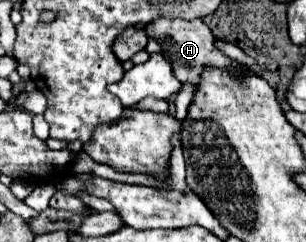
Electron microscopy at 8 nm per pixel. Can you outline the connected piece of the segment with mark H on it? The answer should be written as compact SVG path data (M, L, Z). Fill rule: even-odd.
M156 19L152 23L146 25L146 31L150 35L146 51L148 53L162 53L166 55L166 59L172 63L174 73L178 75L178 79L182 83L192 83L194 87L200 81L200 73L206 65L214 65L214 67L232 67L232 59L226 57L224 53L220 53L214 47L216 37L212 35L212 31L204 25L202 19L194 19L194 21L182 21L182 19Z

